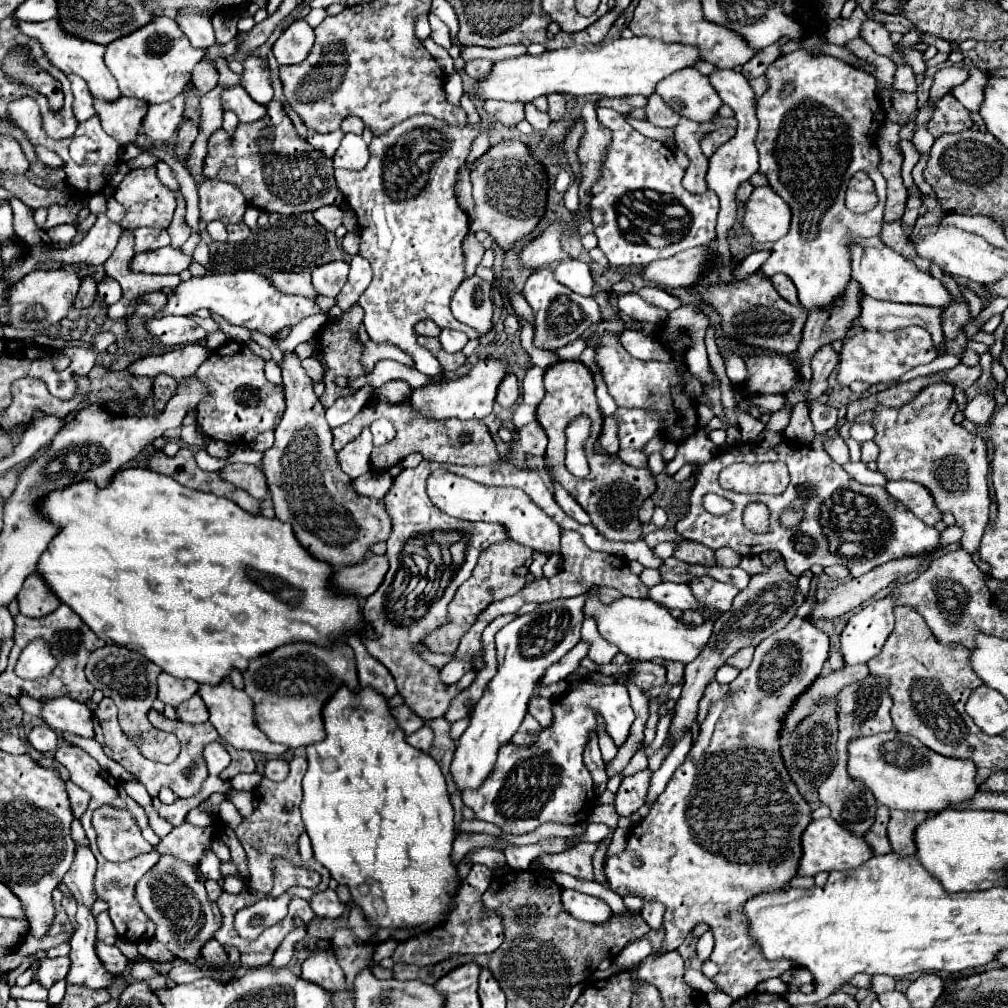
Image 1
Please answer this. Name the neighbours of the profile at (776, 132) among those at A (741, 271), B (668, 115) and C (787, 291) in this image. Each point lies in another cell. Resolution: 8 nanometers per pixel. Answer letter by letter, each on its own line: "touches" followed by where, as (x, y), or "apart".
A: touches (764, 262)
B: apart
C: touches (791, 282)

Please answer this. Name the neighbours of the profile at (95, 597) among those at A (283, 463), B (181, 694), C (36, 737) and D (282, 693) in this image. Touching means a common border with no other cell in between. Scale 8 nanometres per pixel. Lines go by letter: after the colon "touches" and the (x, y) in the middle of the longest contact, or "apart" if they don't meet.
A: touches (303, 545)
B: touches (181, 679)
C: apart
D: touches (293, 643)

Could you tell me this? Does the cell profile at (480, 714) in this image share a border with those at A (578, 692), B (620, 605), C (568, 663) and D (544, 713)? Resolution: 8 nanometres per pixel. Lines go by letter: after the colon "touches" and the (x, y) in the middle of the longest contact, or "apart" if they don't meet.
A: touches (490, 770)
B: touches (584, 605)
C: touches (557, 661)
D: touches (528, 703)

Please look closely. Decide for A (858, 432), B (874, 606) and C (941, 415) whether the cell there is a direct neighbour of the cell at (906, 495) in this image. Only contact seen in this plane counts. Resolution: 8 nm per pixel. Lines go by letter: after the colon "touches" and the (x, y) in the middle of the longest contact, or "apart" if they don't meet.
A: apart
B: apart
C: touches (924, 487)

